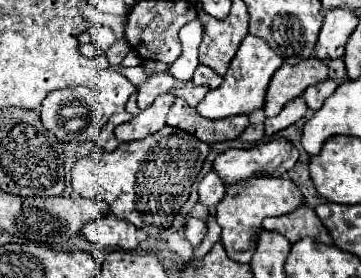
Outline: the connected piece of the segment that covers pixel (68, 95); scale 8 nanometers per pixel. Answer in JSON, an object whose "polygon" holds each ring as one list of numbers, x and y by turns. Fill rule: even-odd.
{"polygon":[[107,68,99,70,97,88,63,88,47,94,41,104,41,122,43,126,53,132,61,142,87,142,97,138,99,130,107,124,113,114,125,110,129,96,135,94,135,86,117,70]]}

